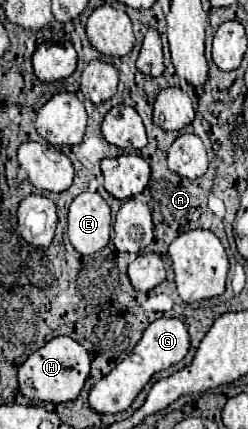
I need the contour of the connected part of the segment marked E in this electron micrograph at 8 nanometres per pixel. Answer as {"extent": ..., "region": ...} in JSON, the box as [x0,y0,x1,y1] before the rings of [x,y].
{"extent":[68,191,110,255],"region":[[[84,191],[70,203],[68,237],[82,255],[96,253],[110,241],[110,207],[96,191]]]}

